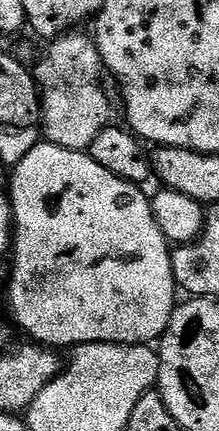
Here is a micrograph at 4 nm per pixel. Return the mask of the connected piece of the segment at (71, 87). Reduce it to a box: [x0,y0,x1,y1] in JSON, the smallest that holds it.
[34,32,113,151]

